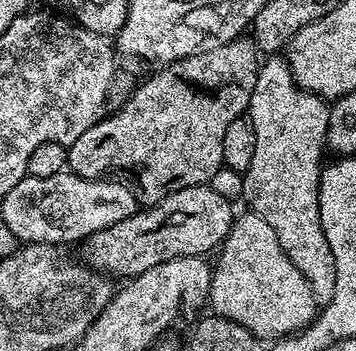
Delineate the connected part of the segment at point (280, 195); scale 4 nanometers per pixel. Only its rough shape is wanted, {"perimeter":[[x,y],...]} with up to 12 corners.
{"perimeter":[[259,65],[243,199],[334,298],[320,217],[329,101]]}

